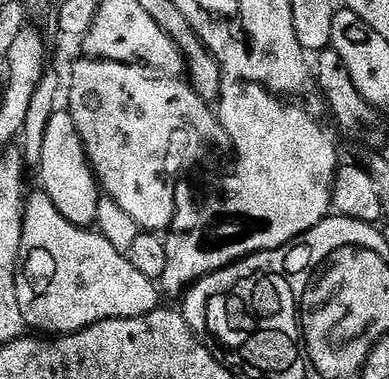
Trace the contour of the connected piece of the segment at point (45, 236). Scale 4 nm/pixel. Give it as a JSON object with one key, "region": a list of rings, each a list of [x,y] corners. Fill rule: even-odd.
{"region":[[[43,191],[29,192],[24,203],[24,226],[16,286],[18,307],[22,311],[25,326],[29,330],[37,329],[32,331],[40,335],[81,333],[82,330],[97,325],[99,321],[145,317],[162,305],[162,293],[157,282],[144,277],[141,271],[136,271],[127,256],[116,251],[99,231],[70,223]]]}

